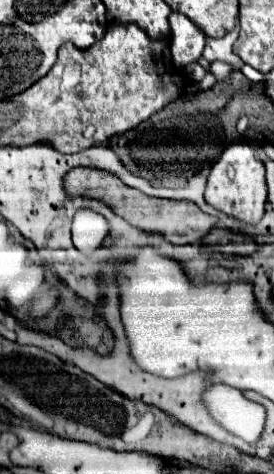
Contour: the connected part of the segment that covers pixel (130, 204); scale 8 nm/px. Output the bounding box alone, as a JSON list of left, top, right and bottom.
[65,168,217,244]

